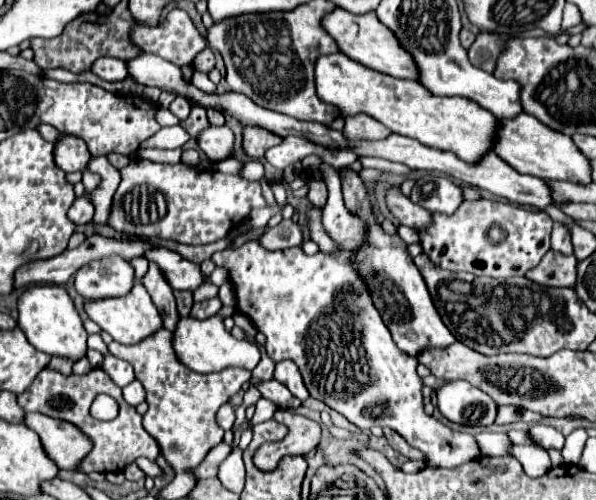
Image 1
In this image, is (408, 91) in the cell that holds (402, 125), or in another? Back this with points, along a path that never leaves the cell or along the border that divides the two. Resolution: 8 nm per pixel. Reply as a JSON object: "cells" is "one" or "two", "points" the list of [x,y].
{"cells":"one","points":[[404,108]]}

